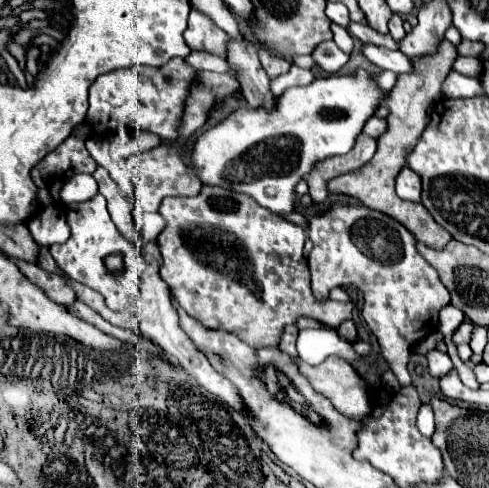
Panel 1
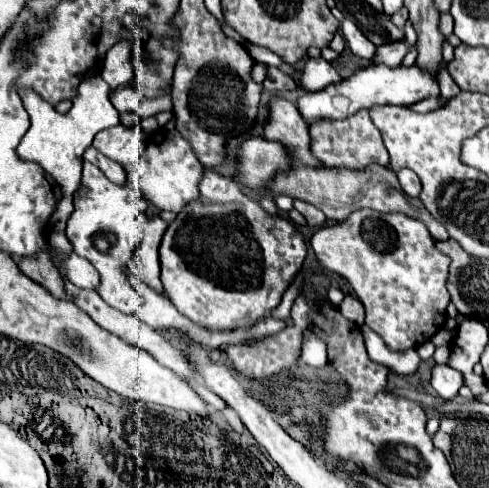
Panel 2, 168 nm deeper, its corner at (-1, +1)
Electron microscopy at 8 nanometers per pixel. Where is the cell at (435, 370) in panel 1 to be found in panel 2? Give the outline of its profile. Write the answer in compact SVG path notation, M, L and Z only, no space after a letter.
M435 364L431 372L431 386L441 398L453 398L463 386L461 374L457 374L457 370L449 368L447 364Z

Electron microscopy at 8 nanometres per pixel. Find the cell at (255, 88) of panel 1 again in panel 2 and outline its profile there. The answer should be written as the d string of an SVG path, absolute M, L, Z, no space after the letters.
M271 96L267 100L267 118L263 128L265 138L285 144L291 150L293 158L301 160L307 166L319 166L319 162L309 152L309 128L305 126L305 120L301 118L293 102Z

